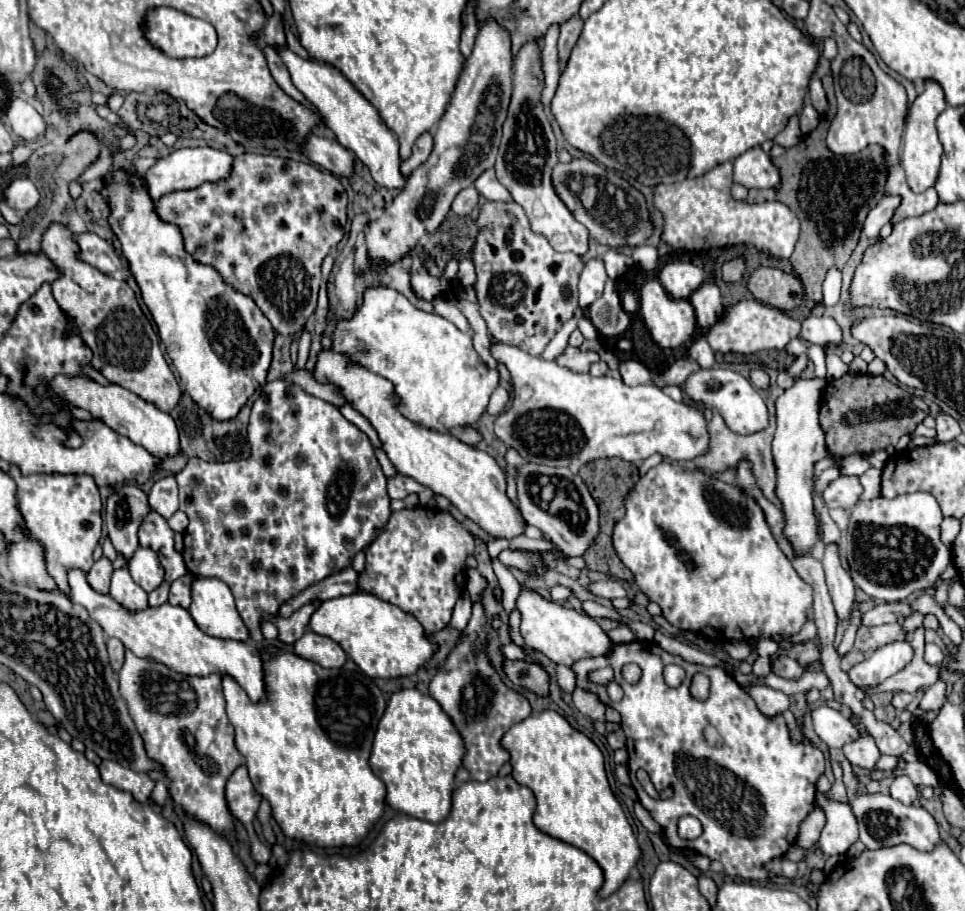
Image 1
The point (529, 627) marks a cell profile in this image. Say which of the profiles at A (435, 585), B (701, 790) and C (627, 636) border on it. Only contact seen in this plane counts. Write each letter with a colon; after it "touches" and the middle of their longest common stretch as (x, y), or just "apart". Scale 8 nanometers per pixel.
A: apart
B: touches (595, 656)
C: touches (610, 637)

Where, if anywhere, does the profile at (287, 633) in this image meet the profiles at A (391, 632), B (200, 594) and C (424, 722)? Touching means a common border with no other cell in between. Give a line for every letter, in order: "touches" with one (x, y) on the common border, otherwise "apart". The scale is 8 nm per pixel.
A: touches (312, 614)
B: apart
C: apart

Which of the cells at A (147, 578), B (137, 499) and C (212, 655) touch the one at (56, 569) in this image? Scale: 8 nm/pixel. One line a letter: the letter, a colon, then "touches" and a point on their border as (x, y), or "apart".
A: apart
B: touches (103, 522)
C: touches (67, 577)

